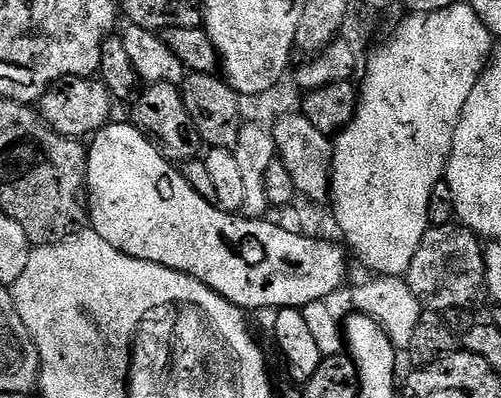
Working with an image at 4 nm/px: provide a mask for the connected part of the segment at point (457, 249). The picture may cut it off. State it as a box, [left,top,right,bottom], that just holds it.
[407,223,485,311]

